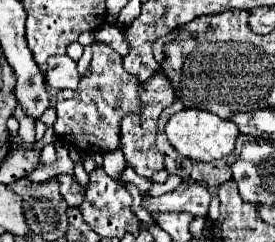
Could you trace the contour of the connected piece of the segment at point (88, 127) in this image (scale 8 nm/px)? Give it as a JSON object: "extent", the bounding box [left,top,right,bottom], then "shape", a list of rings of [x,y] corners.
{"extent":[55,43,139,153],"shape":[[[93,43],[93,59],[87,73],[81,77],[77,91],[59,91],[55,97],[57,121],[55,133],[67,139],[71,145],[87,153],[107,153],[121,145],[121,119],[129,111],[139,111],[139,81],[123,69],[121,55],[105,43]]]}

